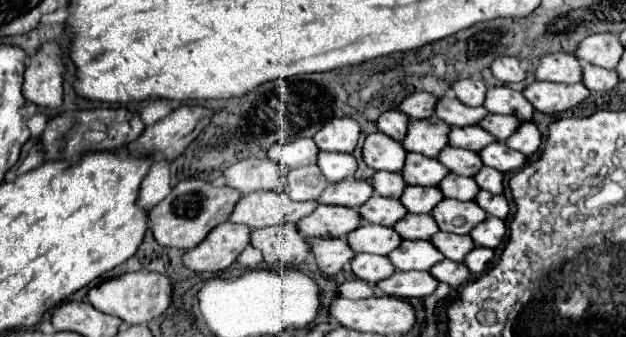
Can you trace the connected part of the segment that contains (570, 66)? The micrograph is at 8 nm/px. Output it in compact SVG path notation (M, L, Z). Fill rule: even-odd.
M546 54L540 58L540 64L536 68L536 80L546 82L562 82L562 84L576 84L580 82L580 70L582 64L574 54Z

